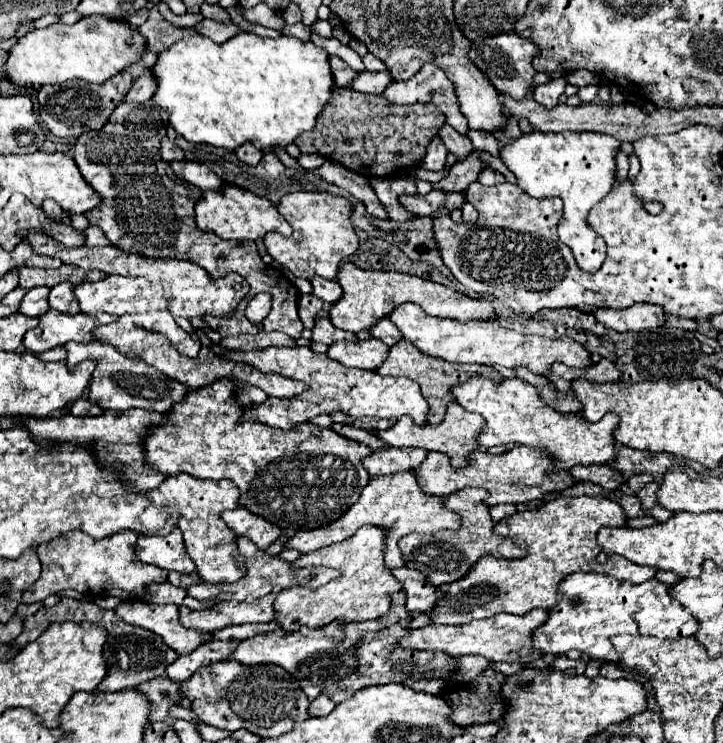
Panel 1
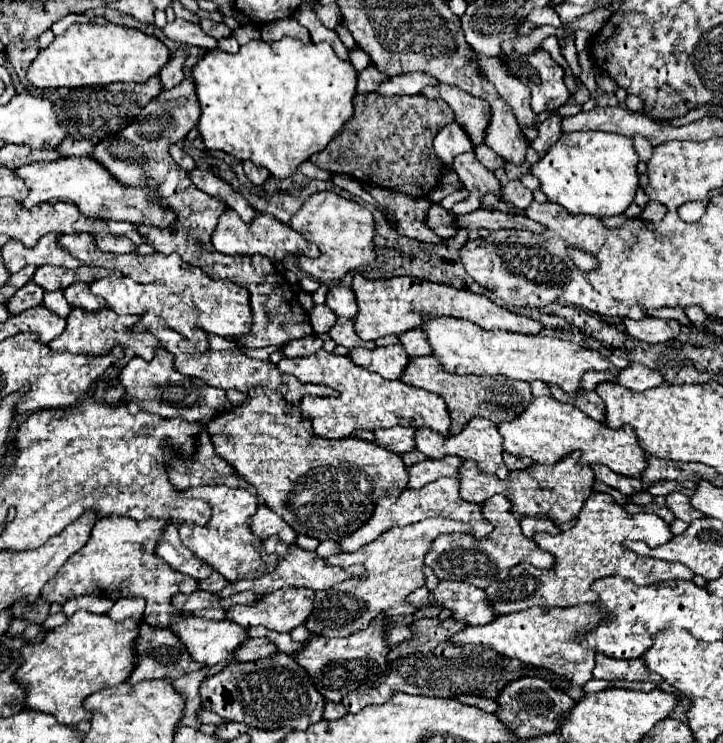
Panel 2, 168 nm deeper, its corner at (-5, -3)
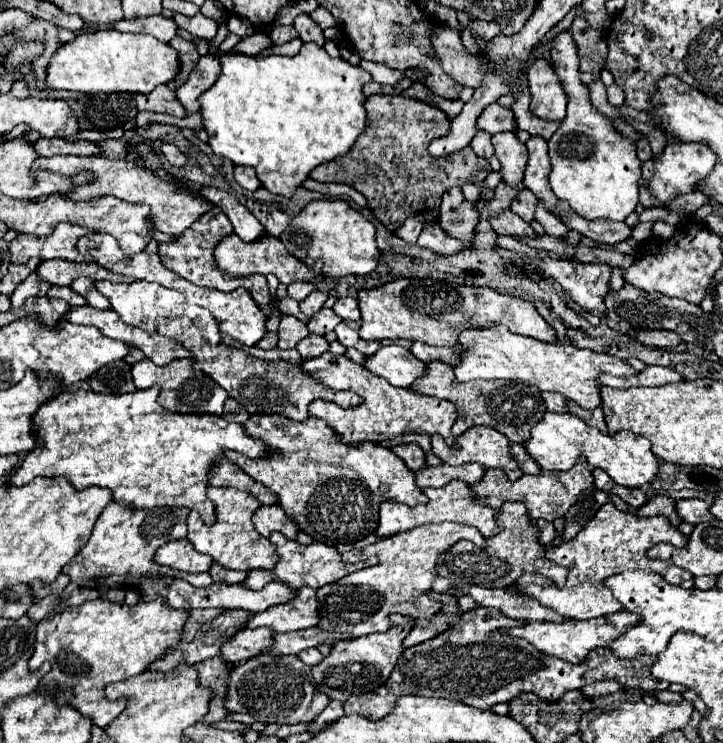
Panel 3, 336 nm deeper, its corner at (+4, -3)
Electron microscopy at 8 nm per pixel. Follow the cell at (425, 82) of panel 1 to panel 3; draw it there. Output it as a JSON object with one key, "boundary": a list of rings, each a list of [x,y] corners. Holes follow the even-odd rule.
{"boundary":[[[500,104],[488,106],[482,116],[478,118],[478,130],[486,130],[490,134],[498,132],[514,132],[516,130],[516,120],[510,108],[504,108]]]}

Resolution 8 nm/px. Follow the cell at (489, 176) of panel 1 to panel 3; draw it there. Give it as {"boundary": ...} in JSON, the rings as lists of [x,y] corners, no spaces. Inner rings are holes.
{"boundary":[[[524,188],[524,190],[518,190],[518,196],[514,198],[510,210],[512,210],[514,214],[518,214],[524,222],[532,224],[534,212],[536,212],[536,204],[538,204],[538,198],[536,198],[528,188]]]}

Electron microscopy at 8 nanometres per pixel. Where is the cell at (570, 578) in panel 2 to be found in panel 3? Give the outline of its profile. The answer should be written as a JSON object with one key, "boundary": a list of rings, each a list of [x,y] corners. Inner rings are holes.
{"boundary":[[[608,502],[596,512],[596,516],[586,524],[584,530],[580,530],[580,534],[574,540],[562,542],[560,546],[548,550],[548,552],[554,552],[556,564],[566,566],[570,570],[568,582],[562,590],[552,586],[546,578],[538,576],[538,574],[520,576],[520,580],[512,588],[524,596],[538,600],[542,606],[552,608],[558,614],[562,614],[566,618],[576,618],[576,620],[600,618],[604,614],[614,614],[614,612],[624,610],[624,606],[620,606],[620,602],[616,602],[616,598],[612,598],[612,594],[608,594],[608,586],[604,586],[606,578],[620,574],[624,570],[658,572],[664,580],[668,580],[676,586],[694,588],[694,578],[688,570],[674,566],[670,560],[648,558],[648,550],[658,542],[670,542],[670,544],[682,548],[688,544],[688,538],[680,530],[676,530],[670,524],[670,520],[666,520],[664,516],[642,518],[632,512],[620,512],[614,508],[612,502]]]}

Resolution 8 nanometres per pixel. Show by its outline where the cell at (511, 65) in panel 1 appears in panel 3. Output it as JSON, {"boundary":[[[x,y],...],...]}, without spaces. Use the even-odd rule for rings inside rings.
{"boundary":[[[536,58],[532,64],[532,70],[526,70],[526,74],[530,80],[530,92],[532,92],[530,110],[542,120],[562,122],[566,116],[568,98],[564,96],[566,92],[558,76],[554,74],[552,66],[544,58]]]}

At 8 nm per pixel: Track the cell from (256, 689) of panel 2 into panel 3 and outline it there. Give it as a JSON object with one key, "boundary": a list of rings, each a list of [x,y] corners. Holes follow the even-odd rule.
{"boundary":[[[262,654],[244,664],[236,664],[230,672],[230,688],[226,708],[230,712],[250,714],[264,724],[300,724],[312,722],[328,704],[328,696],[316,690],[312,668],[298,656]]]}

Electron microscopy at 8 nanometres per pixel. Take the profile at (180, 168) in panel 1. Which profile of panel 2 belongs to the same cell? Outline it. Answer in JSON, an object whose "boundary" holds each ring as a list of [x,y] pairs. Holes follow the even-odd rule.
{"boundary":[[[195,168],[195,170],[189,172],[189,178],[191,178],[191,182],[193,182],[199,190],[203,190],[205,194],[215,196],[215,198],[221,198],[229,208],[233,208],[233,210],[241,216],[243,222],[251,222],[251,218],[255,216],[255,210],[249,206],[249,202],[247,202],[241,194],[237,194],[237,192],[231,188],[231,184],[227,184],[225,180],[221,180],[221,178],[215,176],[213,172]]]}

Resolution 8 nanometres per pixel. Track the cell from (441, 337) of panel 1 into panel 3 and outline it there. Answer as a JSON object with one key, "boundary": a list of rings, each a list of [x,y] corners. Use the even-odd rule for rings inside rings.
{"boundary":[[[494,326],[488,330],[464,330],[460,334],[460,344],[468,346],[462,352],[460,364],[454,366],[456,380],[522,380],[538,386],[540,390],[554,390],[564,394],[568,400],[580,404],[582,408],[598,408],[600,402],[600,384],[598,376],[610,372],[616,376],[632,376],[636,370],[610,354],[598,354],[592,350],[582,350],[566,344],[546,344],[528,336],[516,336],[506,326]]]}

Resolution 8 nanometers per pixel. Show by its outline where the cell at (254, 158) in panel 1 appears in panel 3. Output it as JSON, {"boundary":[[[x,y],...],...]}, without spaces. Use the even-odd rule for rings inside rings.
{"boundary":[[[236,166],[234,170],[234,176],[236,176],[236,182],[246,188],[246,190],[258,190],[260,188],[260,180],[256,178],[254,170],[252,168],[244,168],[244,166]]]}

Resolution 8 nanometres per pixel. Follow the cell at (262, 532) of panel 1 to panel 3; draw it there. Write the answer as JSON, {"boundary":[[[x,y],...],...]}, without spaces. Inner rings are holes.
{"boundary":[[[278,504],[262,506],[256,514],[254,514],[254,526],[262,536],[270,536],[272,532],[282,532],[286,538],[296,540],[299,532],[296,522],[292,522],[292,518],[288,518],[288,514],[284,514],[284,510],[280,510]]]}

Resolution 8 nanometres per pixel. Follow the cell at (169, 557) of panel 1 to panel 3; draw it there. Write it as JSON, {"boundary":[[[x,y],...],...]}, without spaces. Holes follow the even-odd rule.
{"boundary":[[[184,538],[184,540],[172,540],[164,546],[160,546],[154,554],[158,564],[182,570],[182,572],[208,572],[212,566],[212,558],[208,554],[200,554],[194,550],[194,546]]]}

